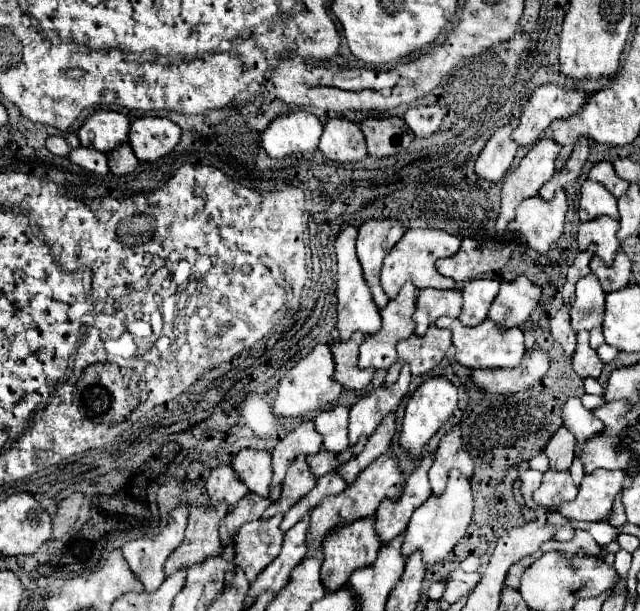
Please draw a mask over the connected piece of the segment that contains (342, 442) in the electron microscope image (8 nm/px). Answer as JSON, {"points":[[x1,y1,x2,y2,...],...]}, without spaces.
{"points":[[334,407,332,411,322,411,314,419,316,431,324,437,324,449,330,453,342,453,348,449,348,409,346,407]]}

